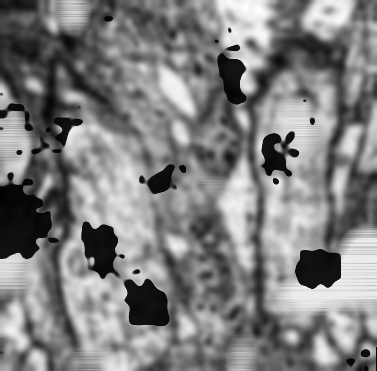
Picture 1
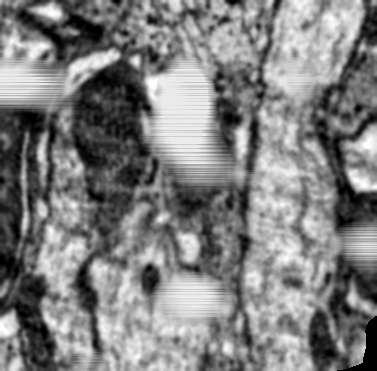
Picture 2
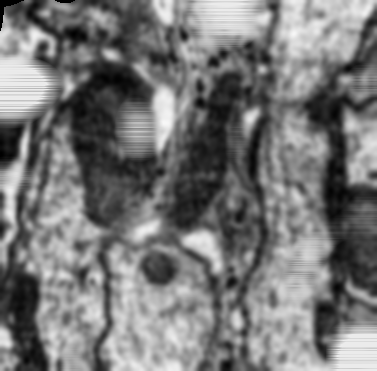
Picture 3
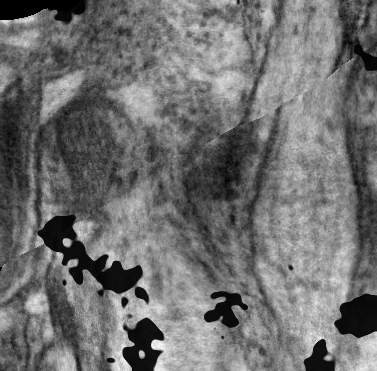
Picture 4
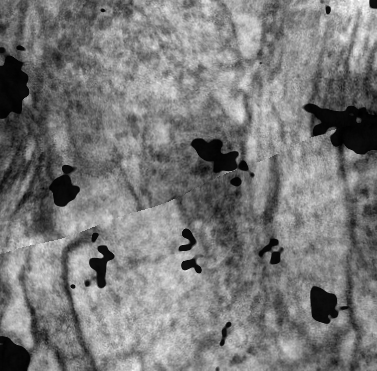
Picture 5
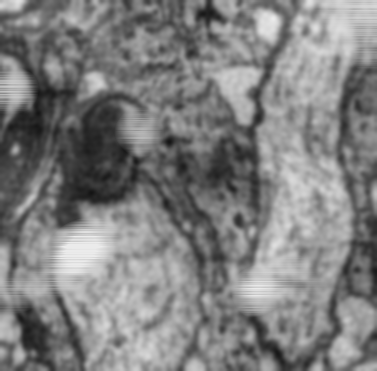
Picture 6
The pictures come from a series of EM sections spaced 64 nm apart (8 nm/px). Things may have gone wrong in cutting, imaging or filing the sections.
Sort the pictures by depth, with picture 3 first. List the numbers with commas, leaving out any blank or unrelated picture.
3, 2, 4, 6, 5, 1

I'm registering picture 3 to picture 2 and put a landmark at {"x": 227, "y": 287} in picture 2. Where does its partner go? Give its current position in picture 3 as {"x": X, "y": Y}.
{"x": 235, "y": 275}

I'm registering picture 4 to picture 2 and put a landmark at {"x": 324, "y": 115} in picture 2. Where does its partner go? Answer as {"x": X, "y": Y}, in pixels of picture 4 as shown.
{"x": 345, "y": 104}

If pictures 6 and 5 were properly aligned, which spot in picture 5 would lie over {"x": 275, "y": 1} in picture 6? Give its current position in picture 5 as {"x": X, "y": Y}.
{"x": 256, "y": 7}

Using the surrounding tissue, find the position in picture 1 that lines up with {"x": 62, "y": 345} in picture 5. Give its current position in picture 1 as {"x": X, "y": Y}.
{"x": 54, "y": 348}

